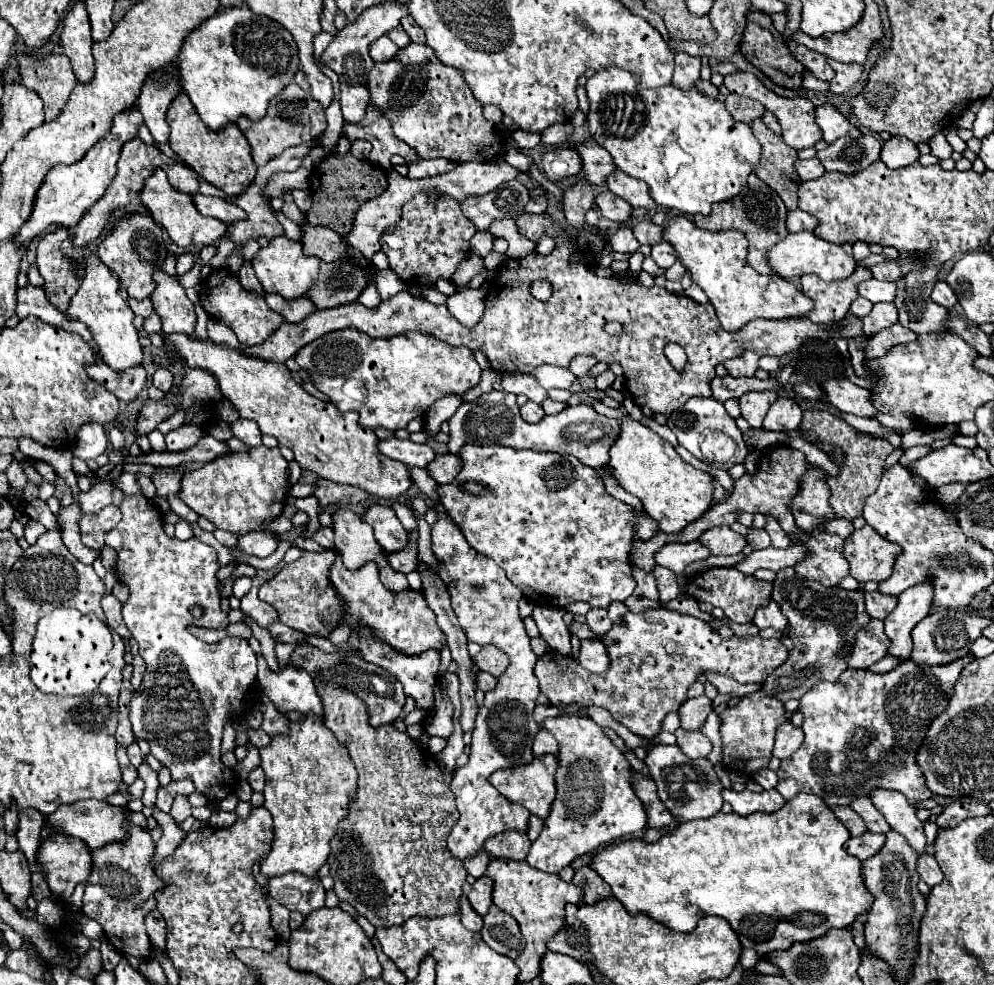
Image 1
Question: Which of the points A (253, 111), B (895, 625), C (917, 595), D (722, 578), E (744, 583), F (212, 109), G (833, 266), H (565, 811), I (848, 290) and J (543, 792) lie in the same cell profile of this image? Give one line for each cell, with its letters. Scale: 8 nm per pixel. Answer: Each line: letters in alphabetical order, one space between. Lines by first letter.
A F
B C
D E
G
H
I
J

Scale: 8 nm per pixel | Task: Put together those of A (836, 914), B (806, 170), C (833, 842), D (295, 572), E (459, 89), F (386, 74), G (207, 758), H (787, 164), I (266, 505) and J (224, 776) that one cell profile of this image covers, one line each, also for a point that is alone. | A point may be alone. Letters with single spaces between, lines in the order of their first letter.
A C
B
D
E F
G J
H
I

